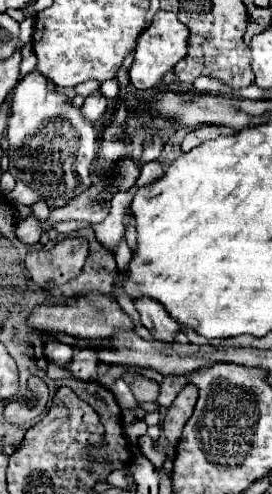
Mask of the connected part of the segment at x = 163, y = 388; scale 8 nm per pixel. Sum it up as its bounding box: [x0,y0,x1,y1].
[157,376,187,408]

